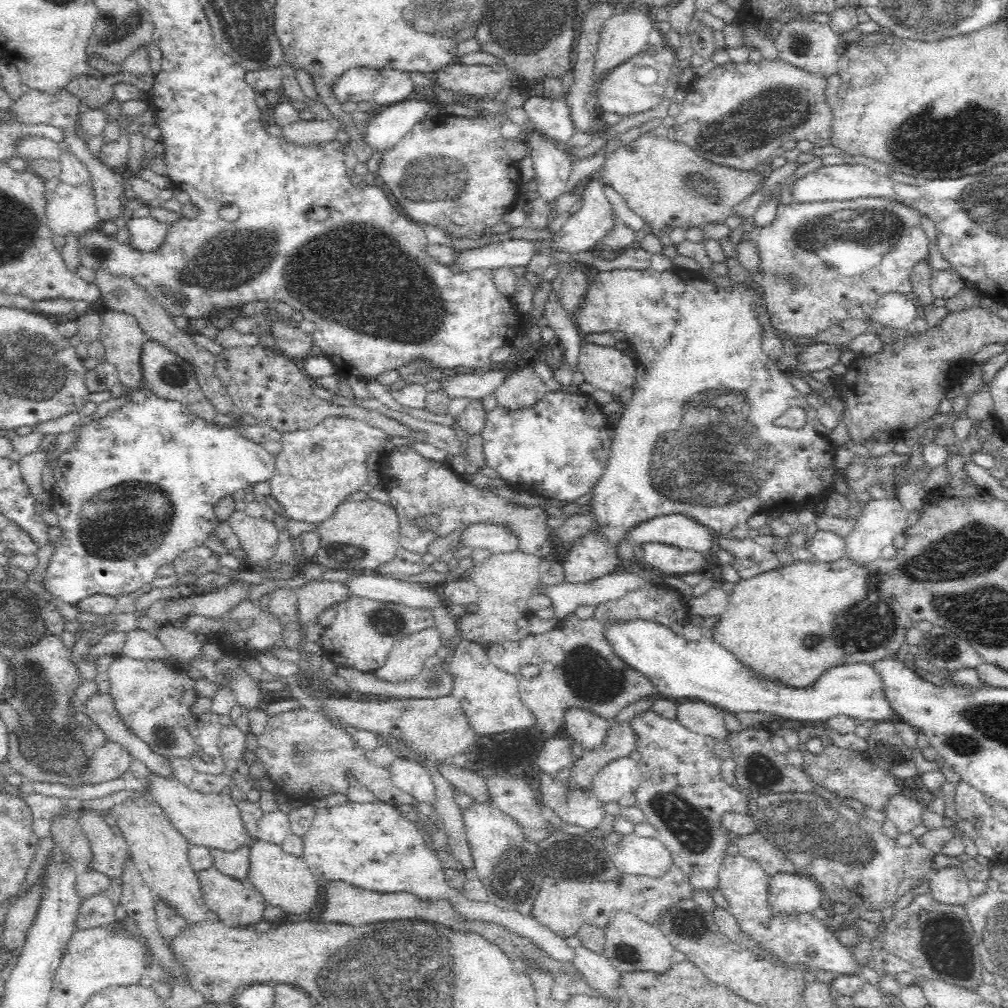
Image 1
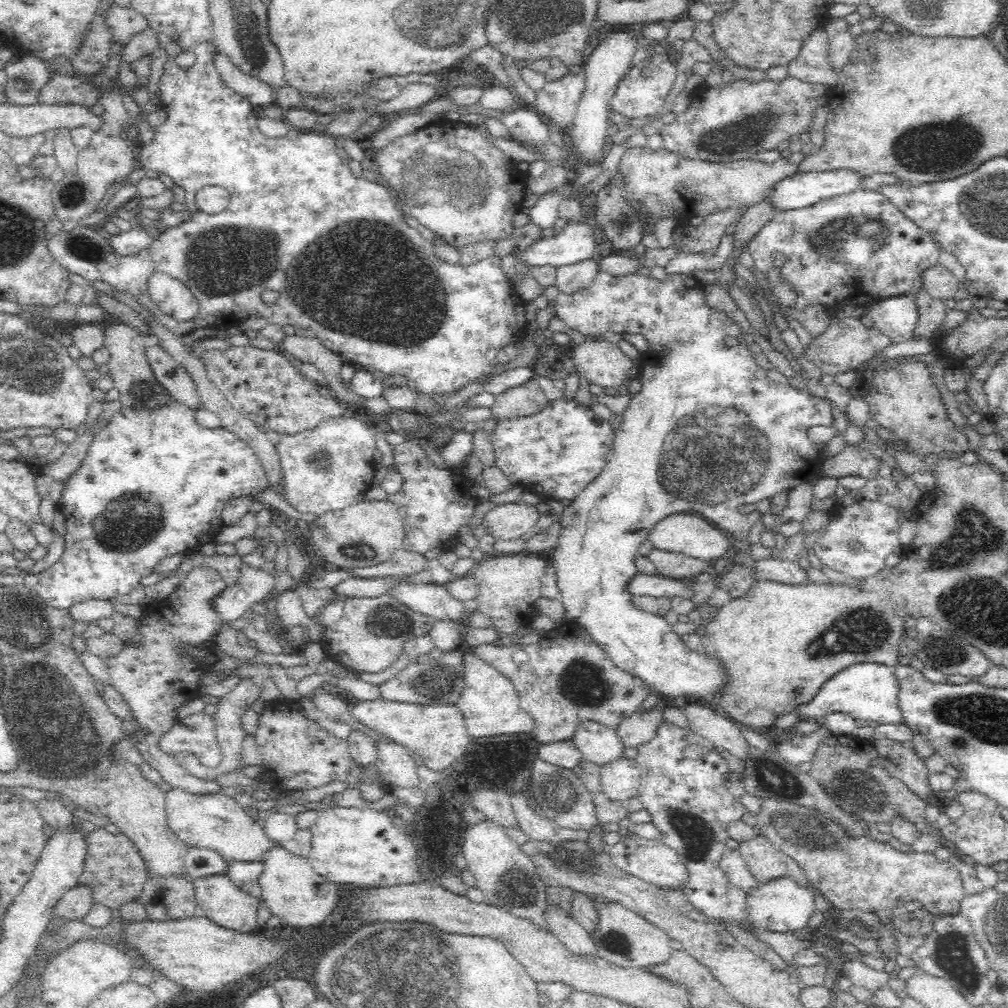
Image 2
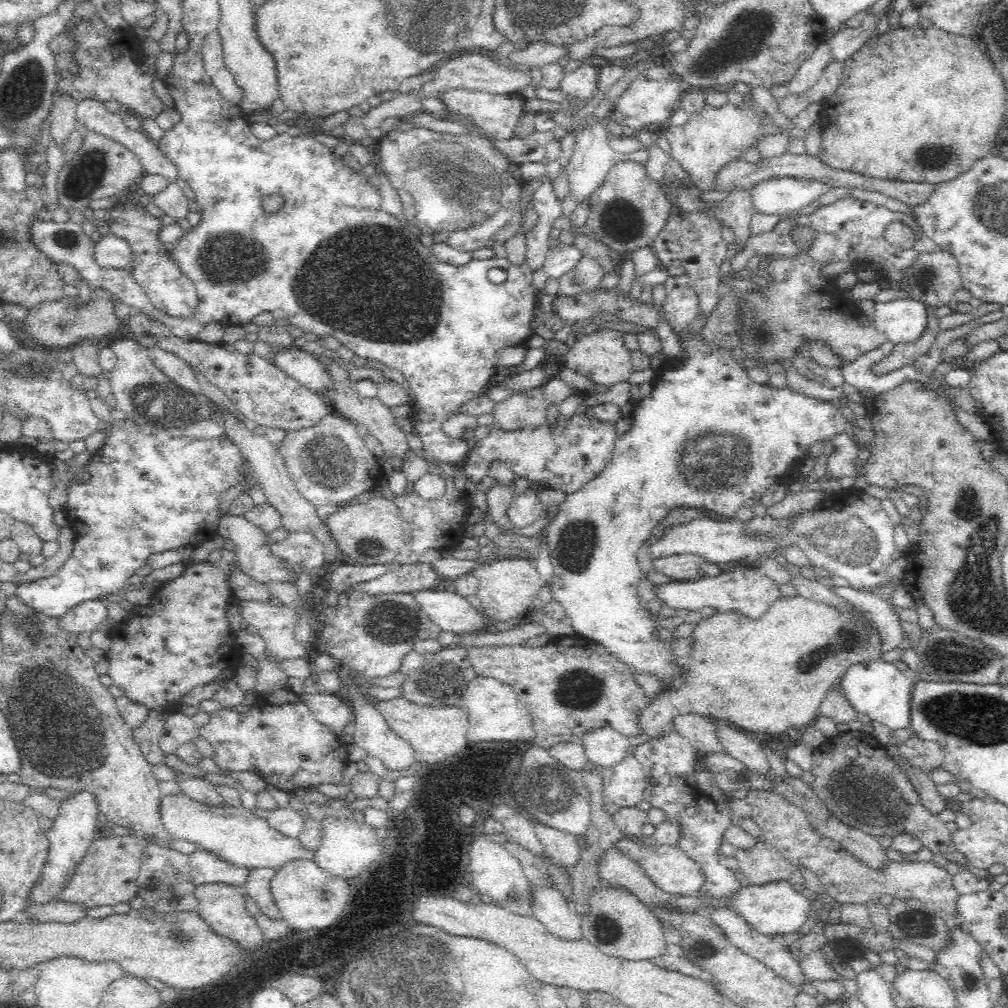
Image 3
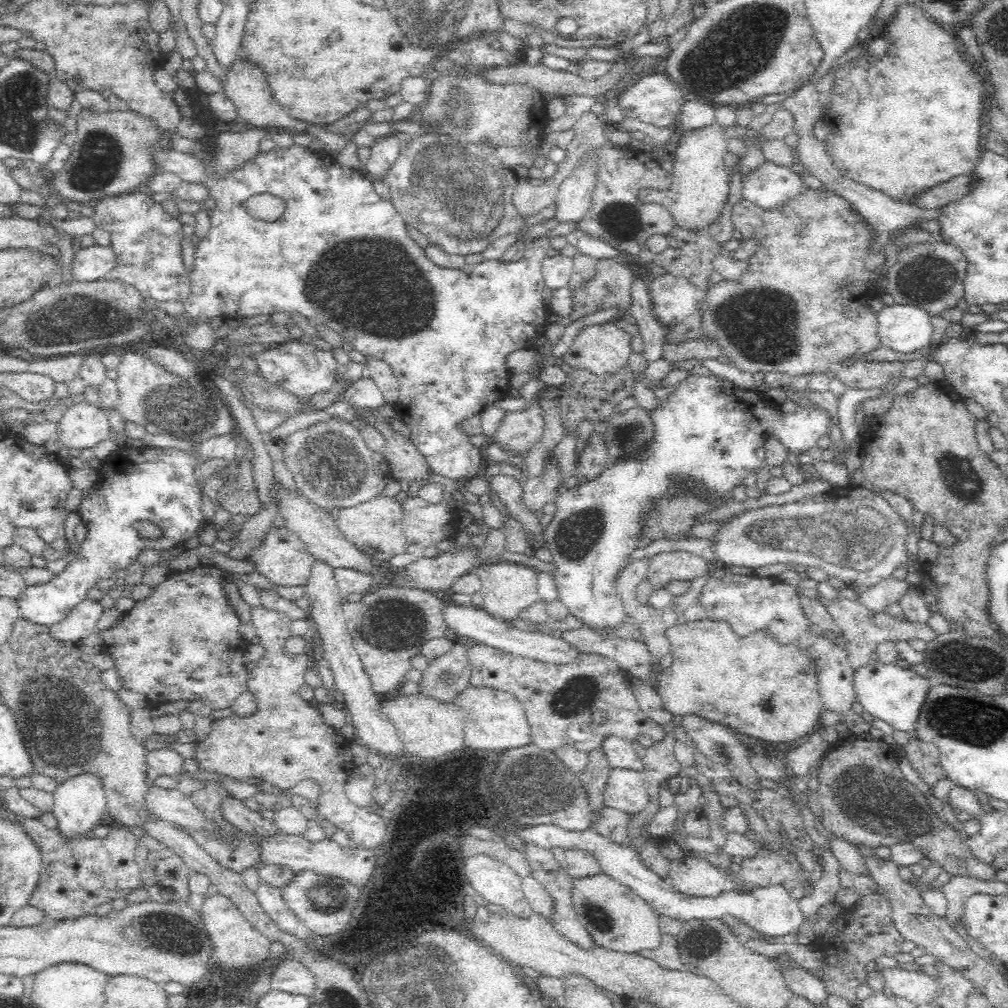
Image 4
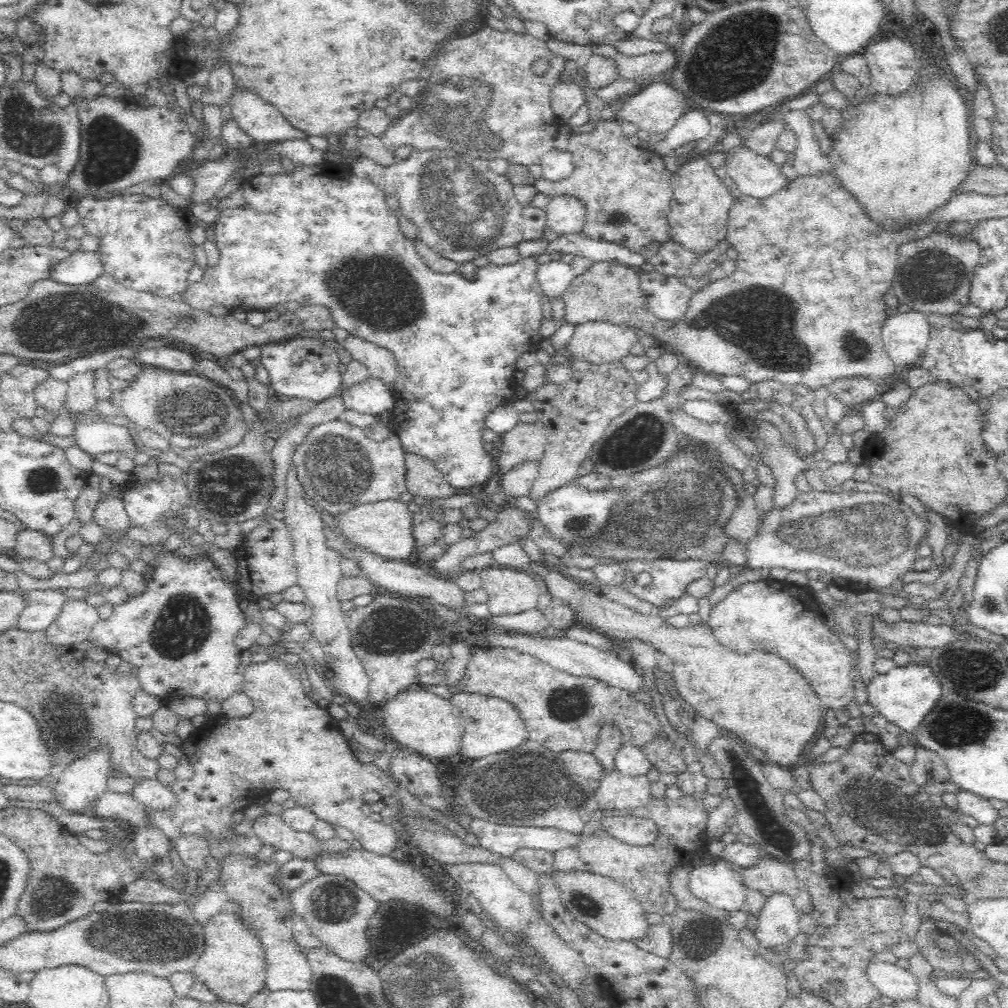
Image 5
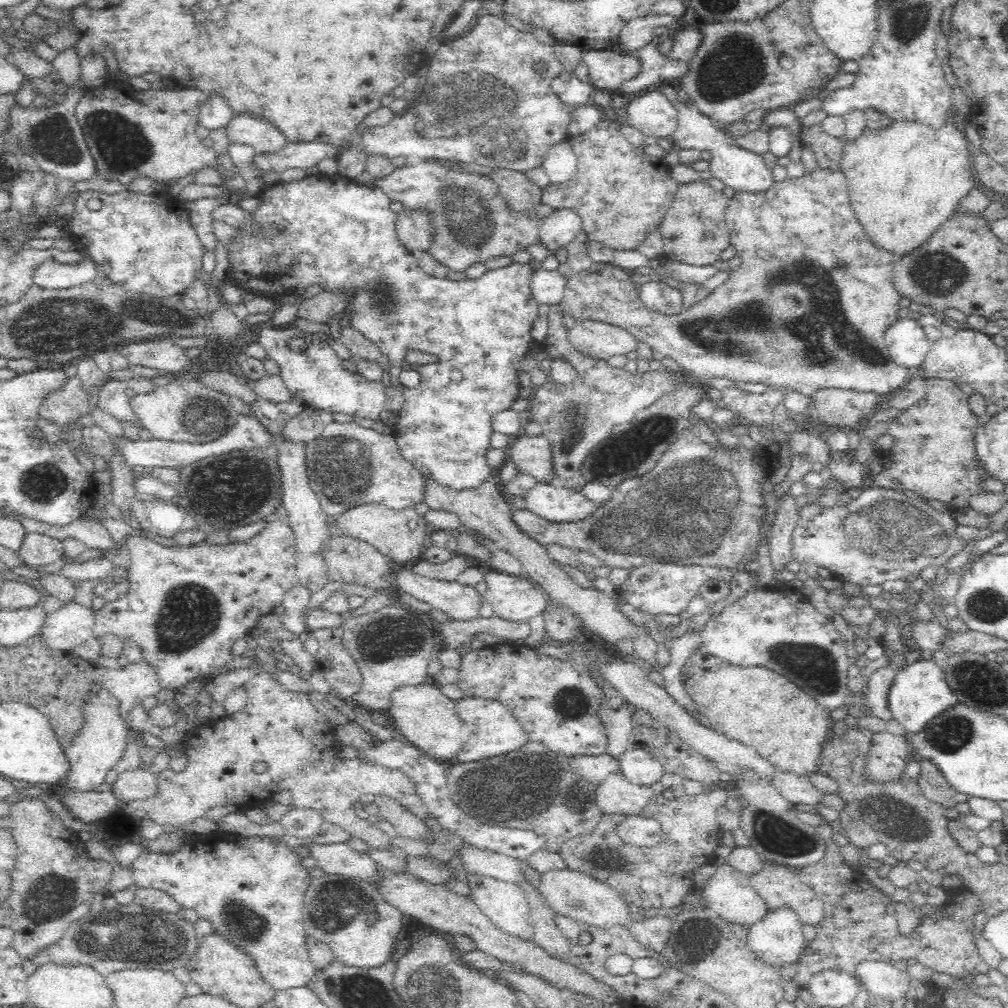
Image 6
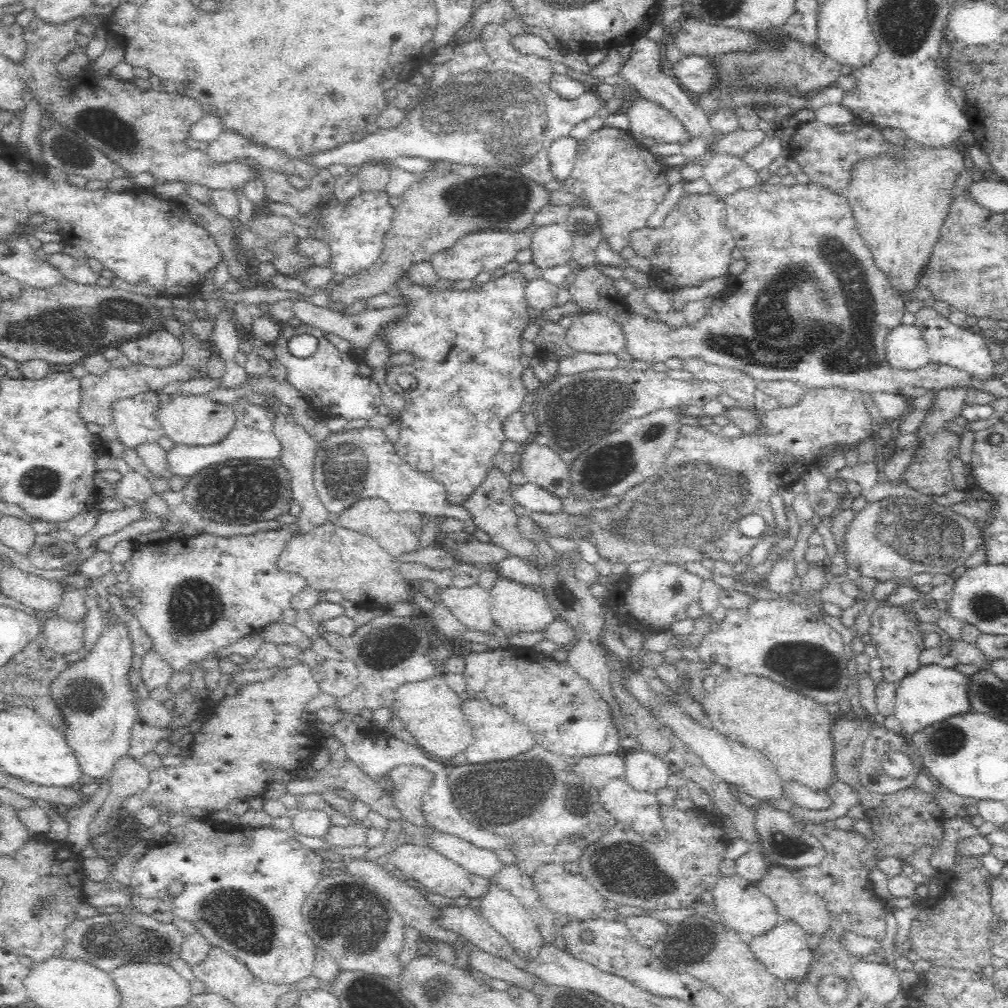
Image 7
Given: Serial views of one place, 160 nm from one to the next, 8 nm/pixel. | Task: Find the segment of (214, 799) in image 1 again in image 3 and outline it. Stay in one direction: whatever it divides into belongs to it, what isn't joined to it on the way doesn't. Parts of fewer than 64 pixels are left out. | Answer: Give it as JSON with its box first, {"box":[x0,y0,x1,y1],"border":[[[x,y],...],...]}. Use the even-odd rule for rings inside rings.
{"box":[159,791,316,870],"border":[[[172,791],[162,795],[159,813],[162,824],[173,839],[190,841],[238,867],[280,870],[288,862],[314,861],[316,858],[316,850],[306,849],[300,843],[299,837],[289,837],[274,830],[267,820],[257,817],[254,810],[248,810],[242,806],[210,807],[194,801],[187,794]]]}

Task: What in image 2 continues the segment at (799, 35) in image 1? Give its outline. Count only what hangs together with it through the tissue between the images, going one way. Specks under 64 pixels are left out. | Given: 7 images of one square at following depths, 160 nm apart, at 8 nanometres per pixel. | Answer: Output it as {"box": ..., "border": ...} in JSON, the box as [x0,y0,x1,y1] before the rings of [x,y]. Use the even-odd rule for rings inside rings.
{"box":[787,29,838,85],"border":[[[819,29],[805,39],[799,58],[787,67],[788,76],[809,84],[834,85],[838,74],[832,73],[828,67],[828,50],[828,34]]]}

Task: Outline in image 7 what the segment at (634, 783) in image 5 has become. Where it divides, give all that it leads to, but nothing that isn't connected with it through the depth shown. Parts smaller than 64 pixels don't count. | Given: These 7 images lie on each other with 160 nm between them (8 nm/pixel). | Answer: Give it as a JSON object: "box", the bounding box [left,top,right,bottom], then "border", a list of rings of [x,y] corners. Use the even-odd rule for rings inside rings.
{"box":[599,778,664,834],"border":[[[625,778],[609,780],[599,790],[599,802],[617,822],[624,823],[629,828],[632,822],[638,822],[640,832],[654,832],[654,826],[658,826],[658,834],[664,834],[662,806],[655,794],[634,790]]]}

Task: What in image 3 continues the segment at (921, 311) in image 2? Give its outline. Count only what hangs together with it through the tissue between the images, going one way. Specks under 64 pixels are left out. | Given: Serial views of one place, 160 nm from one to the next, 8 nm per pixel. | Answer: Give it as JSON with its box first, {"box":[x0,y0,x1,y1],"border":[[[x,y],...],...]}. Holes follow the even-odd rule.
{"box":[869,308,938,376],"border":[[[929,308],[929,326],[926,332],[916,340],[916,342],[900,343],[892,347],[892,352],[887,354],[881,361],[875,362],[869,369],[874,376],[890,374],[906,365],[911,365],[919,356],[926,354],[938,331],[938,317],[935,313],[936,308]]]}

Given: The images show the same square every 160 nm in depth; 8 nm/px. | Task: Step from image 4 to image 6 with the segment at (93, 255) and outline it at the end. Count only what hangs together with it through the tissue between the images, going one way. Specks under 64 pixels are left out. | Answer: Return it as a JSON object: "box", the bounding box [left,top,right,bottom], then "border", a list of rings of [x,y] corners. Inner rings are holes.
{"box":[33,259,98,290],"border":[[[81,259],[78,264],[43,262],[33,270],[33,284],[46,289],[60,290],[92,282],[98,277],[92,259]]]}

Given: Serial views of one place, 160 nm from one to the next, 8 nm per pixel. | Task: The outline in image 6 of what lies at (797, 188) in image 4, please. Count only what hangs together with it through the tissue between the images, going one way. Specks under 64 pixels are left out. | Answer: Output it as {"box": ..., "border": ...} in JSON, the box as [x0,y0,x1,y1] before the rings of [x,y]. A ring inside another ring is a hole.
{"box":[657,94,775,193],"border":[[[682,94],[681,97],[682,100],[674,104],[678,111],[676,132],[673,132],[668,138],[660,138],[657,142],[658,146],[666,151],[672,150],[672,152],[678,152],[684,148],[710,152],[712,154],[709,165],[710,176],[722,181],[726,185],[728,193],[758,193],[768,190],[775,183],[772,171],[764,164],[760,155],[738,148],[728,130],[718,129],[715,123],[700,110],[697,110],[685,95]]]}

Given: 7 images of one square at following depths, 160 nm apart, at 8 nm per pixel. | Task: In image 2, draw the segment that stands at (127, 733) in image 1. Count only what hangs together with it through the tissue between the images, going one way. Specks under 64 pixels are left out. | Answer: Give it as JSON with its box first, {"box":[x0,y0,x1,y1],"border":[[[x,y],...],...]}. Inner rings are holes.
{"box":[138,740,222,796],"border":[[[140,740],[138,747],[146,763],[161,774],[164,787],[180,788],[200,796],[220,793],[222,787],[217,780],[192,776],[186,768],[178,764],[175,756],[160,750],[153,741]]]}

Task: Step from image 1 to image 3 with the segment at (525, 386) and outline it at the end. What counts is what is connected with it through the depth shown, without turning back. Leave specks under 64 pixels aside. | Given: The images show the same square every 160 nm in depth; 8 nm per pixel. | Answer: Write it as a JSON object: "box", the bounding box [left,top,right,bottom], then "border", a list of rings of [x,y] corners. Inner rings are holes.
{"box":[492,388,546,432],"border":[[[541,388],[526,389],[495,403],[492,427],[503,432],[534,430],[544,426],[546,410]]]}

